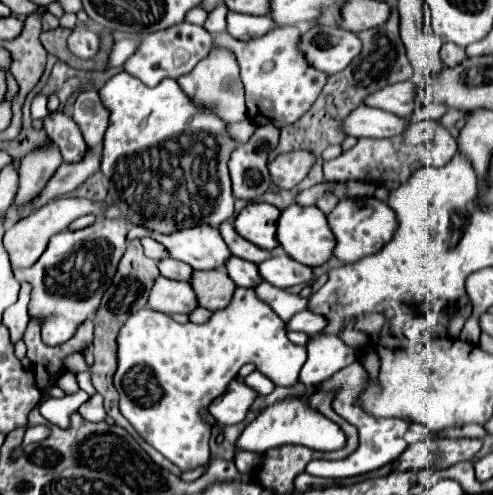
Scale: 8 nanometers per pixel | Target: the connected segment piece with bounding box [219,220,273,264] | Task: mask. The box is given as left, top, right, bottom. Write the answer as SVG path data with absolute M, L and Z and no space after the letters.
M233 220L223 222L223 224L219 226L219 232L221 232L227 248L231 248L231 254L237 256L237 258L243 258L243 260L249 260L249 262L253 262L253 264L259 264L259 262L263 262L263 260L267 260L267 258L273 256L271 252L267 252L267 250L251 244L249 240L241 238L241 236L235 232L235 228L233 228Z

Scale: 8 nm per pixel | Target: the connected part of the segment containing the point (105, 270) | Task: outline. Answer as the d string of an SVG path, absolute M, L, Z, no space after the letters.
M103 218L95 220L83 230L59 232L49 240L47 250L33 266L13 270L19 282L29 282L33 286L29 314L43 318L41 338L47 346L59 346L67 342L83 320L93 318L103 292L111 284L119 258L125 252L127 230L127 220Z

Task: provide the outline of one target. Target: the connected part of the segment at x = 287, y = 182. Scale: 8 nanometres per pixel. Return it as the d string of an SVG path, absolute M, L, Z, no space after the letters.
M291 150L287 154L279 154L273 162L269 162L269 174L279 188L287 190L299 184L309 174L315 162L317 156L313 152Z

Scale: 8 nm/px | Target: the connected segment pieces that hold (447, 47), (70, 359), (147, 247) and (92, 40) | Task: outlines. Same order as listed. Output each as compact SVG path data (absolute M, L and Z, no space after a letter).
M443 44L441 50L439 50L439 56L441 56L441 62L443 62L445 66L455 66L455 64L459 64L461 60L467 58L467 56L465 56L465 50L459 48L457 44Z
M75 352L75 354L69 354L69 356L63 360L63 366L65 366L69 372L73 372L73 374L77 374L77 372L83 372L83 370L89 370L89 366L85 364L85 358L83 358L83 354L79 354L79 352Z
M141 238L141 246L143 246L143 252L145 252L151 260L155 260L155 262L159 262L161 258L167 258L167 256L169 256L167 250L165 250L159 242L155 242L155 240Z
M79 24L73 34L67 40L69 50L79 58L93 58L99 50L99 34L95 30L89 30L87 26Z

